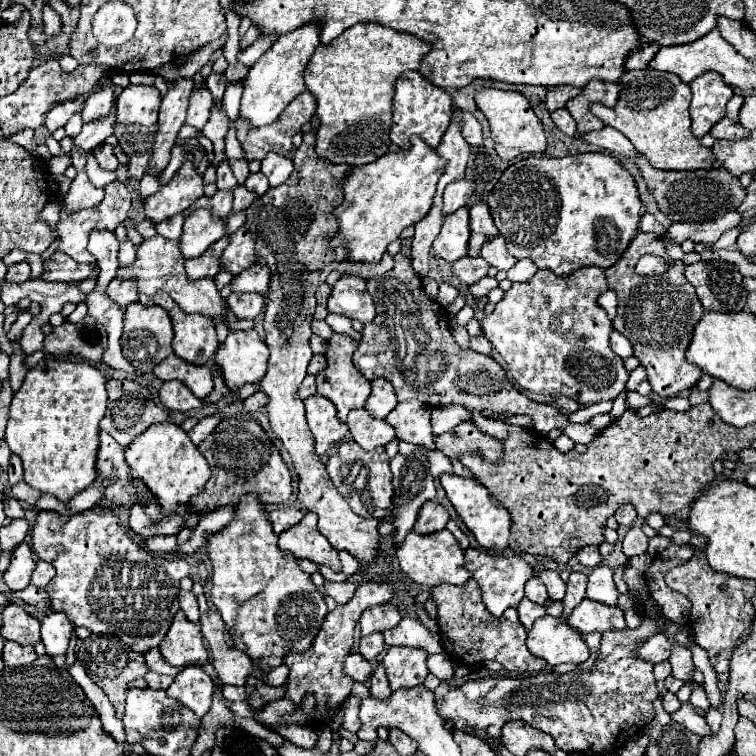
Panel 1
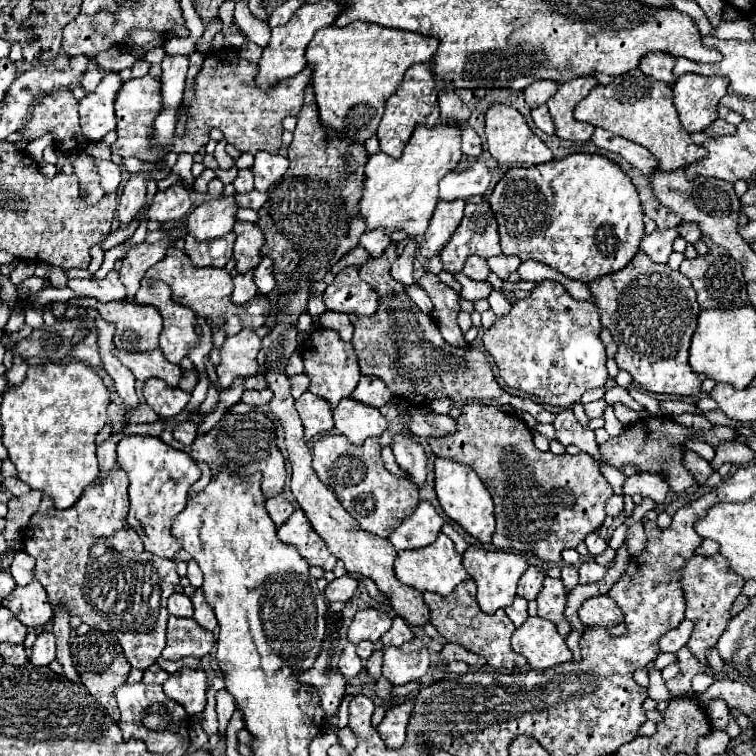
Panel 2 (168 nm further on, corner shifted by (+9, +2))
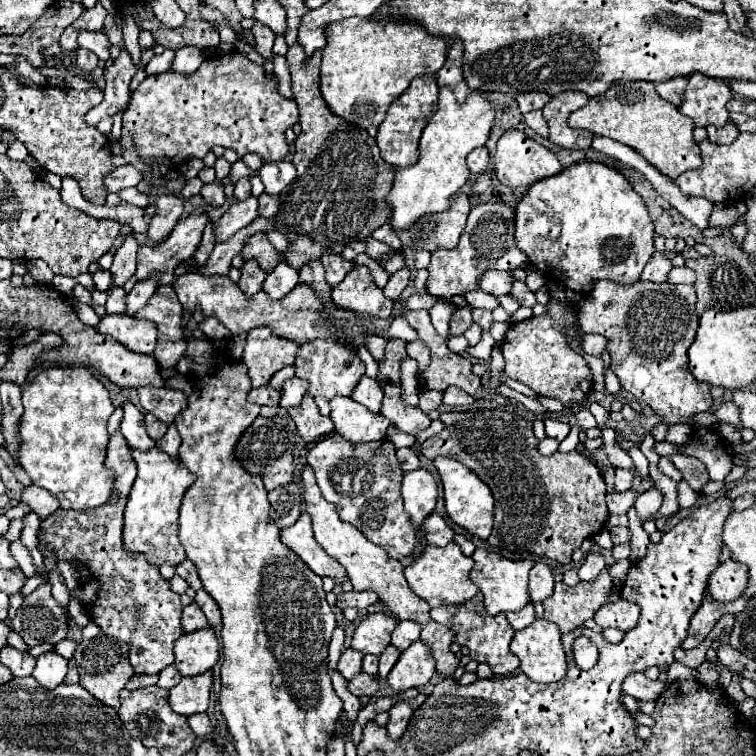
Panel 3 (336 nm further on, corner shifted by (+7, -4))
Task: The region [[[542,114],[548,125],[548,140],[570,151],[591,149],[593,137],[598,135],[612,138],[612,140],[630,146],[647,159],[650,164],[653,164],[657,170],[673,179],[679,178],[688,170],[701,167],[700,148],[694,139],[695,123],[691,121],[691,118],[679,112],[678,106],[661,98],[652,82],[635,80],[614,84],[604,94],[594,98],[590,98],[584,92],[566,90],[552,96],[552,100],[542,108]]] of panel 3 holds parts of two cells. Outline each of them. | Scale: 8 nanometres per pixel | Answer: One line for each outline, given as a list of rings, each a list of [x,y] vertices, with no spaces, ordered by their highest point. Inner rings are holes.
[[[635,80],[614,84],[604,94],[590,98],[587,105],[571,113],[568,124],[573,129],[589,130],[594,135],[606,136],[621,142],[621,144],[630,146],[636,152],[639,152],[643,158],[647,159],[650,164],[653,164],[657,170],[667,176],[671,176],[673,179],[679,178],[681,174],[688,170],[701,167],[700,148],[694,139],[695,123],[691,121],[691,118],[679,112],[678,106],[661,98],[652,82]]]
[[[566,90],[552,96],[542,108],[543,117],[548,125],[548,140],[570,151],[591,149],[594,134],[585,129],[569,127],[569,115],[589,103],[590,96],[576,90]]]

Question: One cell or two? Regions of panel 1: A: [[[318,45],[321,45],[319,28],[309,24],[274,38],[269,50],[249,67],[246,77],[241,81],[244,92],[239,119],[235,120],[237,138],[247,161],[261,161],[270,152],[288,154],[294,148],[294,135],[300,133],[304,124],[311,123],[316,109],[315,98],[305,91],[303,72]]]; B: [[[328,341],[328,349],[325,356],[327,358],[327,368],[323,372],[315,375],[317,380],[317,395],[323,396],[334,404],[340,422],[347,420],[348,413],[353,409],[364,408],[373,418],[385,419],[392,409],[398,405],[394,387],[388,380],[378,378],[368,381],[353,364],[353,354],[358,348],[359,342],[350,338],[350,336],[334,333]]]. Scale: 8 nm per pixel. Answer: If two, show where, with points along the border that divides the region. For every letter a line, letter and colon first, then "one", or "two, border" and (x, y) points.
A: two, border (305, 91), (302, 91), (269, 124), (252, 129), (239, 118)
B: two, border (371, 381), (370, 393), (365, 400), (364, 407)

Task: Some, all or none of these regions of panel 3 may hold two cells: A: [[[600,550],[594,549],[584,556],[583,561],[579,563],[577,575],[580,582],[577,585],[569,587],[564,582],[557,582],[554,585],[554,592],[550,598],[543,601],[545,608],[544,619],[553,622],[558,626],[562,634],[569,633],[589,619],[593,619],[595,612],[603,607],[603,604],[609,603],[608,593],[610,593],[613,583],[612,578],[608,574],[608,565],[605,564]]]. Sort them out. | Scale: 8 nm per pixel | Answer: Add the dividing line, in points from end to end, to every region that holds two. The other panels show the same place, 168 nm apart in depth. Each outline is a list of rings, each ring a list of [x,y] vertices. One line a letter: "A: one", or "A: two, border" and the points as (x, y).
A: two, border (607, 567), (593, 579), (580, 581)

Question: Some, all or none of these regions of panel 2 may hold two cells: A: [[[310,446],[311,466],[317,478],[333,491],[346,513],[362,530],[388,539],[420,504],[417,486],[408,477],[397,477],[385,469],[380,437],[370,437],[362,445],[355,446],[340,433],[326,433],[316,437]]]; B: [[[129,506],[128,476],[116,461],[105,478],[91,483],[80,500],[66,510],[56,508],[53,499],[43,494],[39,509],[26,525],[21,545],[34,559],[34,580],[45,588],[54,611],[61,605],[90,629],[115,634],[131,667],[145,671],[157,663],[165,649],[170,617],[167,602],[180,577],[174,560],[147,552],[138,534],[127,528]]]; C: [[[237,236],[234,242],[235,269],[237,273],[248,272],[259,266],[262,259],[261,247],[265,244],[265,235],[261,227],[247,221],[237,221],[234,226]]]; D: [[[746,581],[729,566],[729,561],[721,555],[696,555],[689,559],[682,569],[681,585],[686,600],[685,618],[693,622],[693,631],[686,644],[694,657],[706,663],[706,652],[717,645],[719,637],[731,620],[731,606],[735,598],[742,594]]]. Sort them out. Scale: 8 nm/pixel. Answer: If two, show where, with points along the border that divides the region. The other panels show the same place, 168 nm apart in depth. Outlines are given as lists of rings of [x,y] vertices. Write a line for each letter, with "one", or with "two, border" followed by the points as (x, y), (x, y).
A: one
B: one
C: one
D: one

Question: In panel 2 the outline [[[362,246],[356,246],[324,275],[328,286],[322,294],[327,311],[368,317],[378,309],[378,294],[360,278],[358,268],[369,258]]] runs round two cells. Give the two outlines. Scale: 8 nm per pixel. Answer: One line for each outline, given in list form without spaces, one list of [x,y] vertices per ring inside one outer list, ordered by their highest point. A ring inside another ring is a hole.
[[[356,246],[353,250],[350,250],[348,254],[345,254],[339,262],[336,262],[329,272],[324,275],[324,281],[326,284],[331,284],[333,279],[336,278],[337,274],[341,272],[344,268],[355,267],[361,268],[362,264],[365,264],[366,260],[369,258],[369,253],[366,253],[362,246]]]
[[[355,267],[344,268],[337,274],[333,282],[326,287],[322,294],[323,303],[327,311],[342,314],[356,314],[358,317],[368,317],[378,309],[378,294],[372,286],[360,278],[358,269]]]

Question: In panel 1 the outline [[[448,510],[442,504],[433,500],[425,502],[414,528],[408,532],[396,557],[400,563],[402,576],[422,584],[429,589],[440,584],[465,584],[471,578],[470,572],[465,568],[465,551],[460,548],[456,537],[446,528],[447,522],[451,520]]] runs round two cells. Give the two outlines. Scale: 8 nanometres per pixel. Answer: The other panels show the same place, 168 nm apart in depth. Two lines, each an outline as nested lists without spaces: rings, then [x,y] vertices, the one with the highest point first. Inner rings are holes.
[[[433,500],[425,502],[413,530],[420,534],[430,534],[443,530],[447,522],[451,520],[448,510],[442,504]]]
[[[446,527],[430,534],[410,530],[401,548],[396,551],[396,557],[400,563],[400,574],[406,574],[404,578],[429,589],[445,583],[465,584],[471,578],[470,572],[465,568],[465,551],[460,548],[456,537]]]

